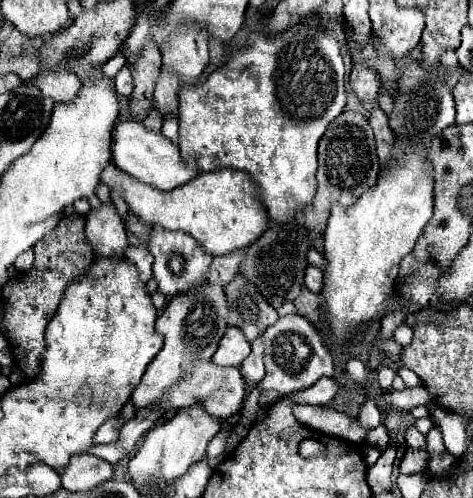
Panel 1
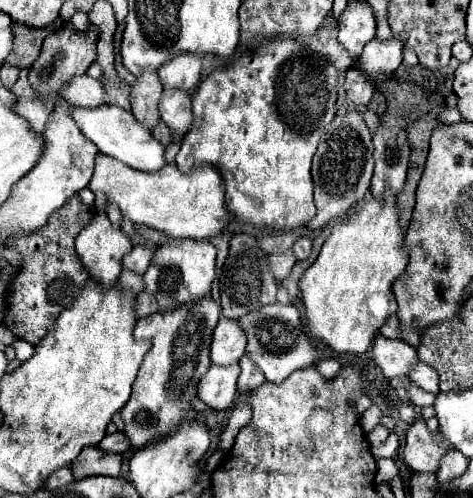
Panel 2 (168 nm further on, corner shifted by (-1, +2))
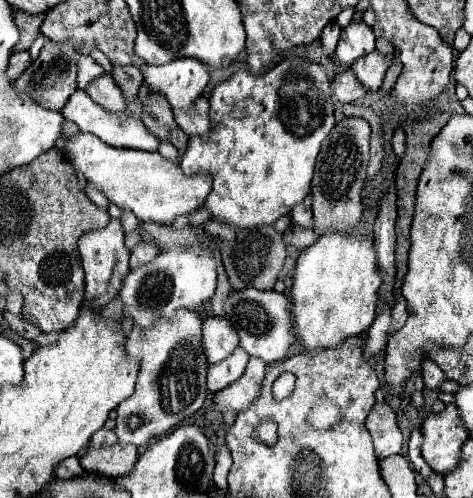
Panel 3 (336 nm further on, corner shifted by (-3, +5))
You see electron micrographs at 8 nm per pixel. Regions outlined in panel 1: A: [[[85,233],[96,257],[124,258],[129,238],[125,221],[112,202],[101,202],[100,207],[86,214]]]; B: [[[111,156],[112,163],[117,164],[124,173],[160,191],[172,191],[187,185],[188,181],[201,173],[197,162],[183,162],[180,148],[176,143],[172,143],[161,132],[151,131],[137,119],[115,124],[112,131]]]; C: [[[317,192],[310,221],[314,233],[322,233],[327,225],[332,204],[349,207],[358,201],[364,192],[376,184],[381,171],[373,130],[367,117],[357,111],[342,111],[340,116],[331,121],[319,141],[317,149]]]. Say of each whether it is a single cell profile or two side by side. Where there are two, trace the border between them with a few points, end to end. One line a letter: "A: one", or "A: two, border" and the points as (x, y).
A: one
B: one
C: one

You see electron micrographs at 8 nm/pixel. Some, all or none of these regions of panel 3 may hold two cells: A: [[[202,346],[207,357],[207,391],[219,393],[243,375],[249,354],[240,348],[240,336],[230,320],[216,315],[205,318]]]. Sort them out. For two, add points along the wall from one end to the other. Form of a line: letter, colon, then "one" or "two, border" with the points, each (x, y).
A: two, border (239, 347), (217, 363), (210, 363), (208, 365)

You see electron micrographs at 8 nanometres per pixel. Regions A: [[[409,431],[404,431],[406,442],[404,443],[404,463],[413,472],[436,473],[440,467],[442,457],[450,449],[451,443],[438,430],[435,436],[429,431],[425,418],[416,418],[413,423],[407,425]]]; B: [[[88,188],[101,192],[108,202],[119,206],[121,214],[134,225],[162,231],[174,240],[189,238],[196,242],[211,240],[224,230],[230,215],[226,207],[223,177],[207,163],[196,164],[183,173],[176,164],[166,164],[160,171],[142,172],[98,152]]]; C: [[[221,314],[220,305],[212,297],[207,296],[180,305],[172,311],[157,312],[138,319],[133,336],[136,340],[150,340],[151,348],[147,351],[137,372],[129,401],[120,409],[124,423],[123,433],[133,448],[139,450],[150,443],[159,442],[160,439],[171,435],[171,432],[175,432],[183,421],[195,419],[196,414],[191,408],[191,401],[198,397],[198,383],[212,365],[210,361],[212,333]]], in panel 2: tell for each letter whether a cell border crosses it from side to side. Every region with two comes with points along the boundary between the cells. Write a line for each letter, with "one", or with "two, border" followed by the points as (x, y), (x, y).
A: one
B: one
C: one

